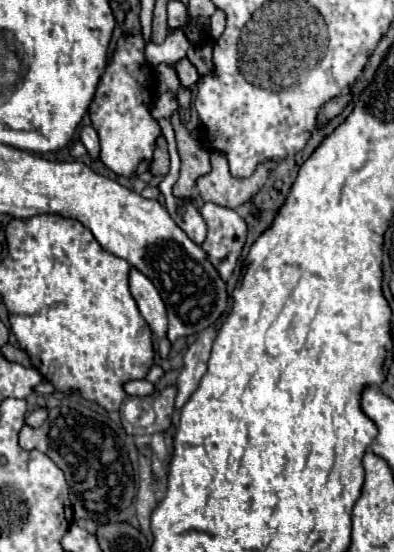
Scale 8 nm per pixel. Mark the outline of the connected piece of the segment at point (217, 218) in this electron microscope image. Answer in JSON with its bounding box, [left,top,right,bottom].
[200,202,246,282]

